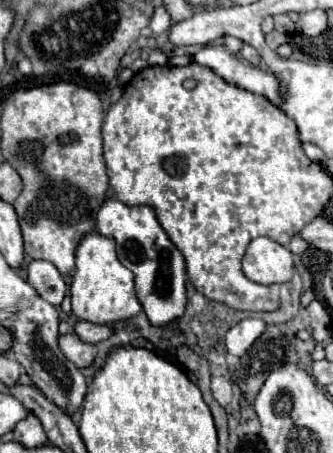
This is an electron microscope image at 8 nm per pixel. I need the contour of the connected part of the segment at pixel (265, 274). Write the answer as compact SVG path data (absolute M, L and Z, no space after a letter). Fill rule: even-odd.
M254 238L242 258L242 272L258 284L284 284L294 276L294 256L270 238Z

